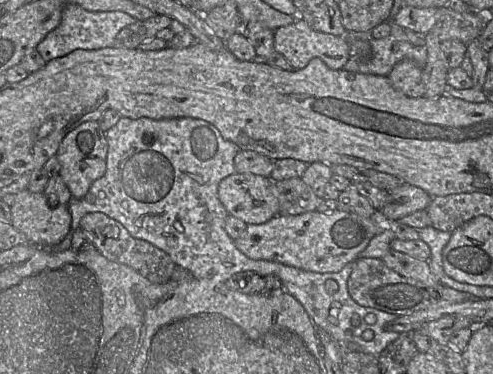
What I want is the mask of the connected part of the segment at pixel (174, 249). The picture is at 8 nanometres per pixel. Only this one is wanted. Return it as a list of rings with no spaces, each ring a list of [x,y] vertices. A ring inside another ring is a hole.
[[[121,117],[105,133],[108,144],[105,174],[92,183],[84,198],[71,197],[68,202],[71,214],[68,234],[59,244],[43,245],[44,250],[54,254],[70,249],[73,233],[80,227],[82,217],[87,213],[101,212],[121,223],[134,238],[145,240],[167,253],[178,267],[187,270],[194,278],[219,280],[225,283],[234,274],[244,271],[252,271],[263,277],[278,276],[283,289],[301,303],[317,329],[326,328],[325,332],[339,345],[358,346],[358,351],[355,352],[372,354],[379,358],[379,354],[399,337],[400,333],[386,330],[386,326],[396,319],[396,315],[361,306],[350,297],[347,282],[355,261],[348,263],[339,272],[317,273],[278,262],[254,260],[238,250],[234,240],[225,230],[228,213],[218,198],[218,186],[224,178],[236,173],[234,158],[241,149],[225,140],[215,126],[194,118],[154,120],[145,117],[139,119]],[[329,279],[335,280],[338,284],[338,290],[334,294],[329,294],[325,289],[325,282]],[[331,307],[339,308],[336,324],[328,320]]]

